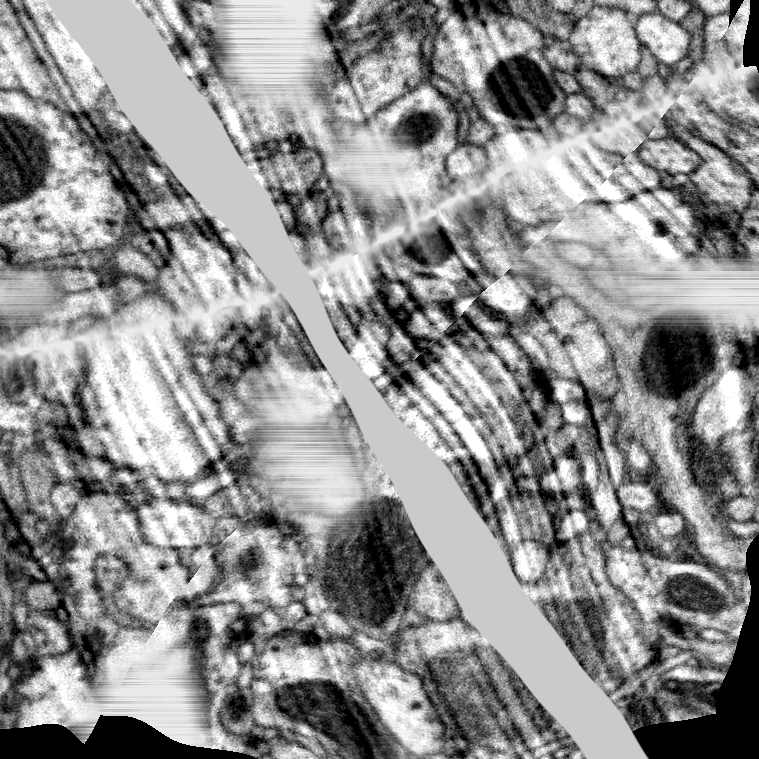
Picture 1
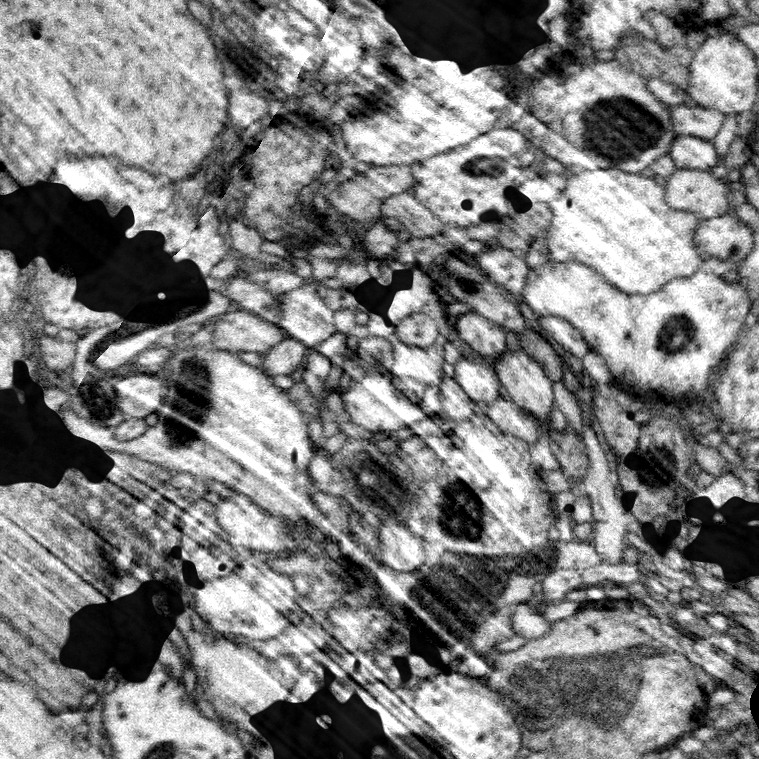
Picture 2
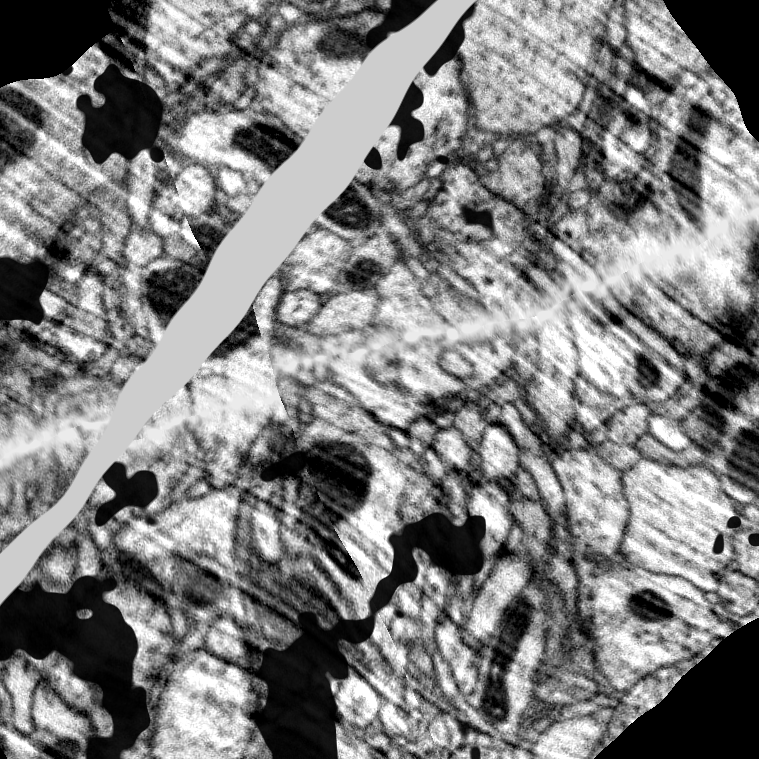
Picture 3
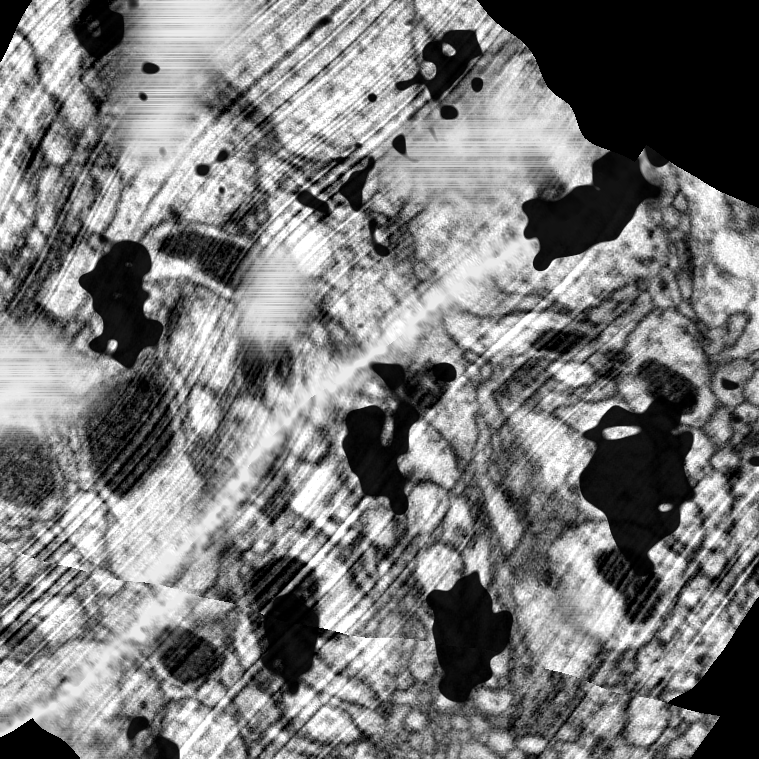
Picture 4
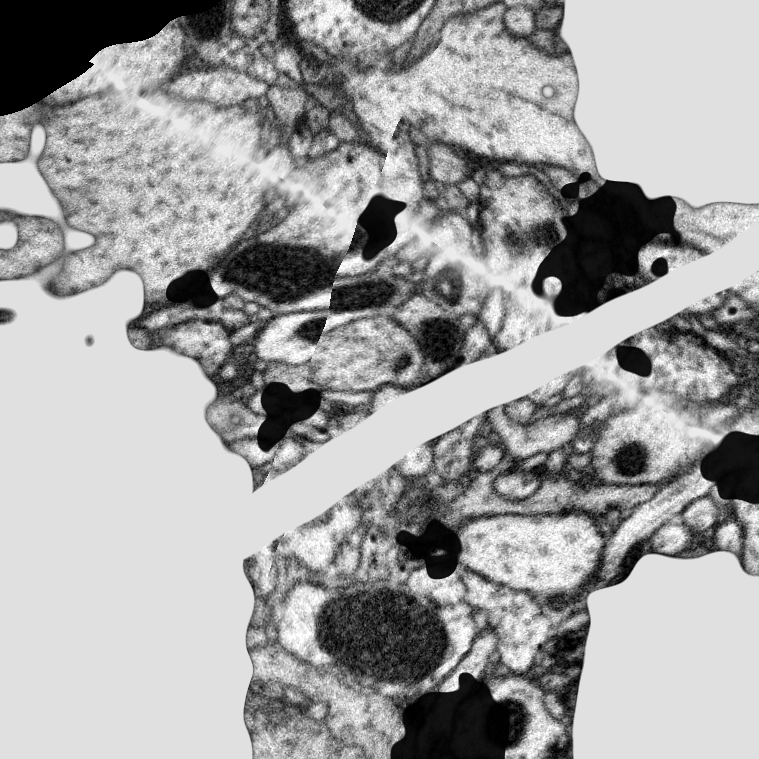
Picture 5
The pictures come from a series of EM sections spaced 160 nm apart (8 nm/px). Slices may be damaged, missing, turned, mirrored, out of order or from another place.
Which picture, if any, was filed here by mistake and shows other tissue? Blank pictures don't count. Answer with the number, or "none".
none

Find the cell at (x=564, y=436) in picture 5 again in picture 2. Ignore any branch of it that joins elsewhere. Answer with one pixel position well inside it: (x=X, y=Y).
(x=306, y=320)

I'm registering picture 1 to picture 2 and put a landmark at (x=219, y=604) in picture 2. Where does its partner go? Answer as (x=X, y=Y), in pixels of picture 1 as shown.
(x=118, y=600)

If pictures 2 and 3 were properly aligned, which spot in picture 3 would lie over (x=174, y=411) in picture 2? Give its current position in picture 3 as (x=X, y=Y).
(x=194, y=273)

